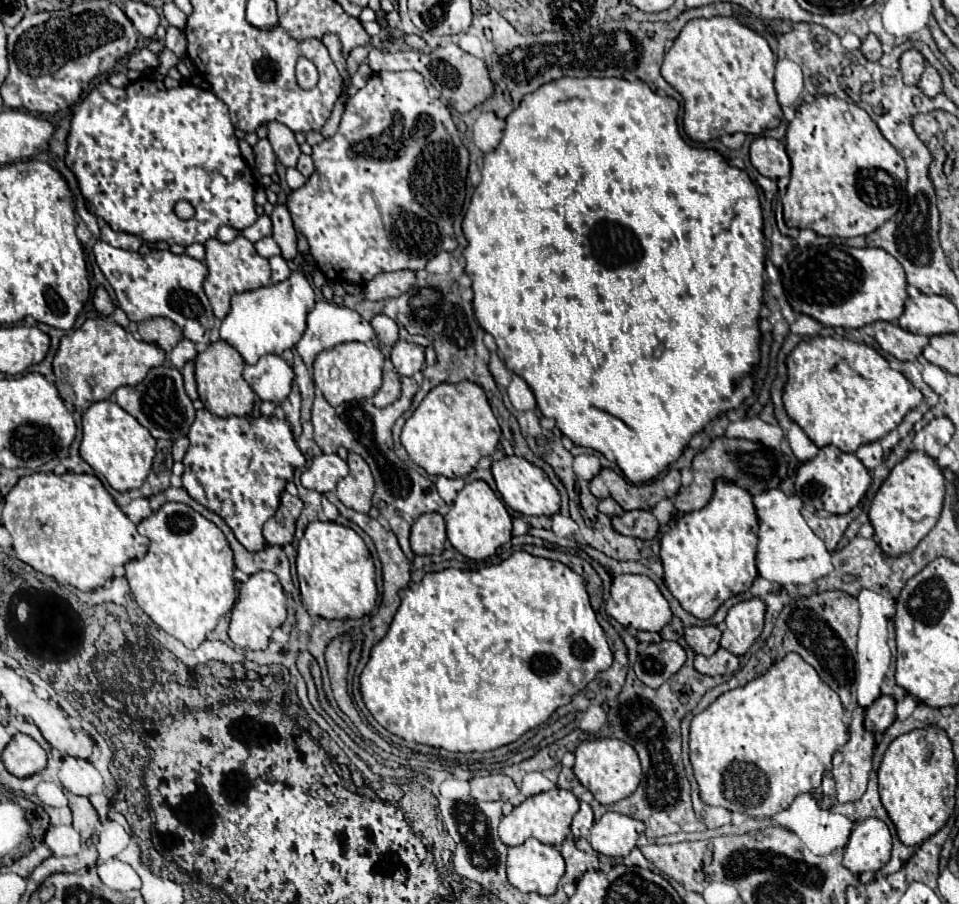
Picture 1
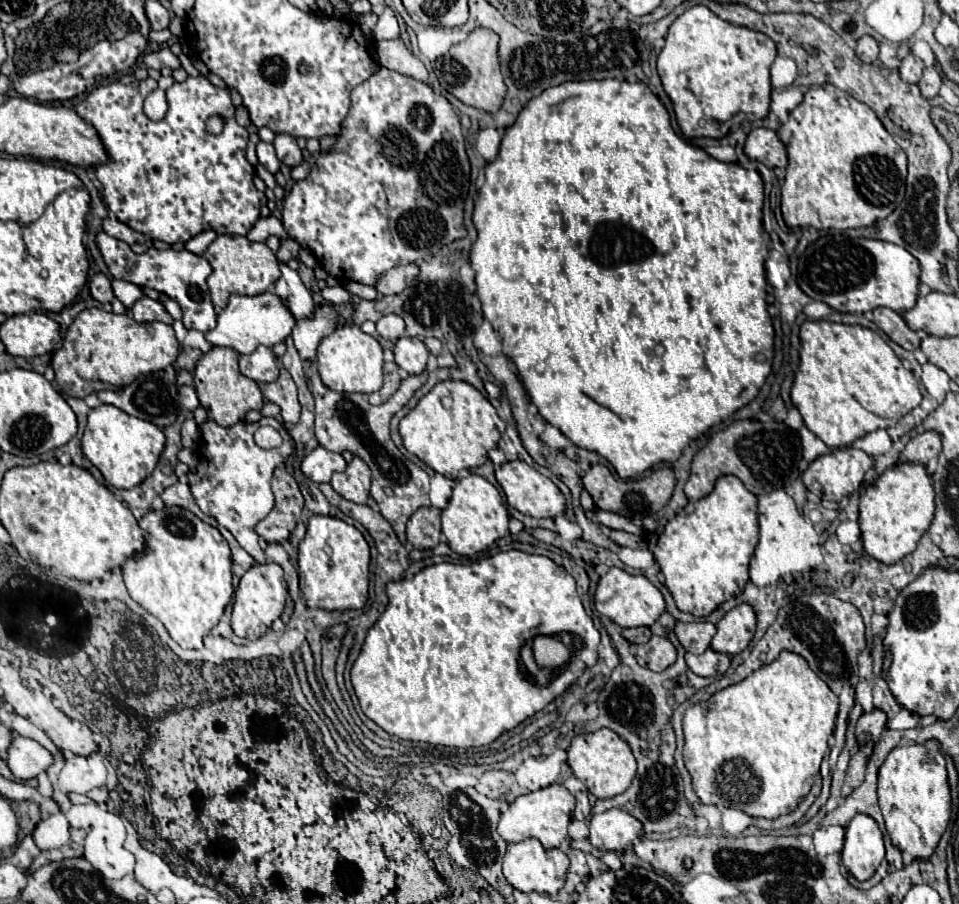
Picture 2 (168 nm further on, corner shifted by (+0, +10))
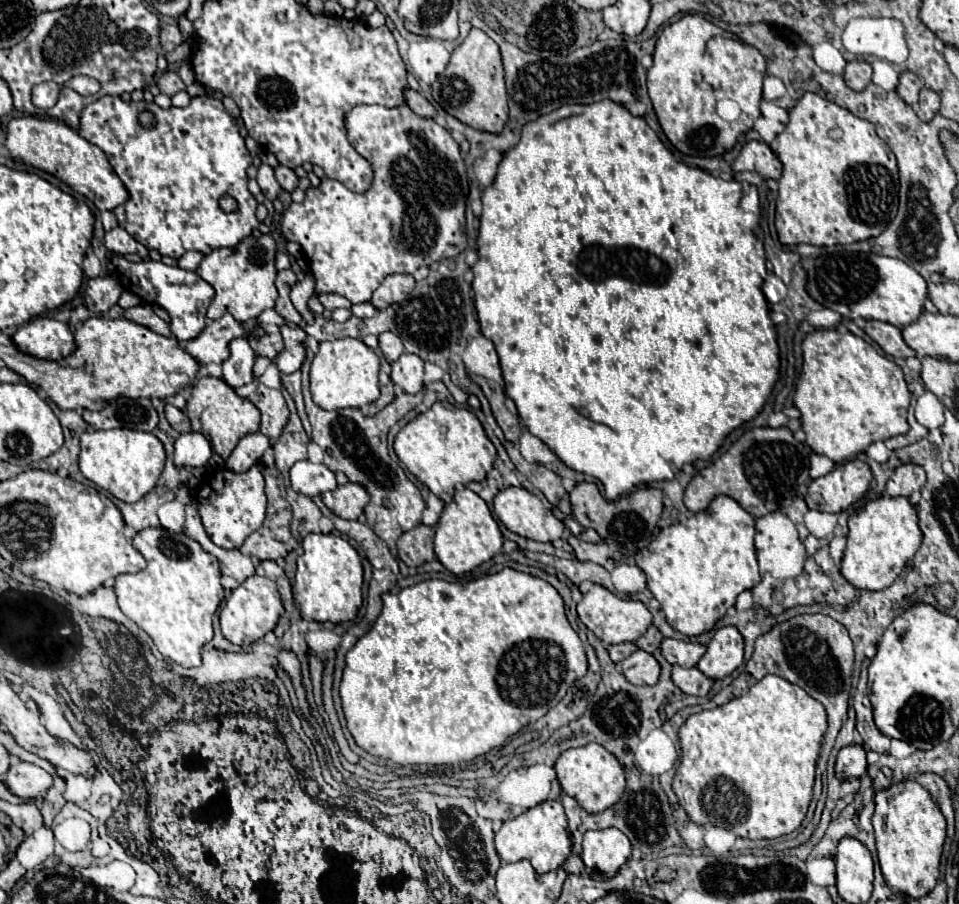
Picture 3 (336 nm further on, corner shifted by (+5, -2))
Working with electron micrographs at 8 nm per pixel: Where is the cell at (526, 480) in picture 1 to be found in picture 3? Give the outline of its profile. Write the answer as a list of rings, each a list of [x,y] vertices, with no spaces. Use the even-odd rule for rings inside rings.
[[[509,486],[493,500],[495,514],[515,534],[541,542],[563,538],[565,524],[553,516],[543,502],[525,488]]]

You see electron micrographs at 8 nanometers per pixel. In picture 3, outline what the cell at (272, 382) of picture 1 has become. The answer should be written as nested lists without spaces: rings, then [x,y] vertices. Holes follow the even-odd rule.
[[[241,338],[231,340],[229,348],[231,348],[231,356],[223,364],[223,380],[233,388],[253,382],[255,380],[253,364],[257,358],[255,350],[249,346],[247,340],[241,340]]]

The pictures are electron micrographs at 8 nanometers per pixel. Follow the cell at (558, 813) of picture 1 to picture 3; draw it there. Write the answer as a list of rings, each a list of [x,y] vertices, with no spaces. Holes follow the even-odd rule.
[[[547,800],[535,808],[529,808],[521,816],[503,822],[501,830],[495,834],[495,848],[503,862],[517,862],[525,858],[539,874],[559,868],[571,852],[571,836],[567,830],[563,804],[557,800]]]

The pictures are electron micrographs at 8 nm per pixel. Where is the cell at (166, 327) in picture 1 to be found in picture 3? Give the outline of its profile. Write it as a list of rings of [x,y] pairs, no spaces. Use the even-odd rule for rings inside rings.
[[[133,306],[133,308],[127,308],[123,316],[125,316],[127,320],[135,322],[135,324],[147,326],[149,330],[153,330],[153,332],[157,332],[157,334],[171,336],[171,330],[169,330],[167,322],[163,322],[163,320],[151,310],[151,306]]]

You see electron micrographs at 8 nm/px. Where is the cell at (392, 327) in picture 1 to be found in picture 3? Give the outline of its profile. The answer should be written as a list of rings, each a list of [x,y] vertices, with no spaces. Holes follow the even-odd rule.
[[[383,332],[379,336],[379,348],[381,348],[383,356],[387,358],[387,362],[395,362],[403,354],[403,342],[393,332]]]

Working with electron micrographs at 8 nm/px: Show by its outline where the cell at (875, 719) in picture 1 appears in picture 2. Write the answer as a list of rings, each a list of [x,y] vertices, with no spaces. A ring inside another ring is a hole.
[[[872,710],[872,712],[860,716],[860,720],[856,722],[854,736],[856,736],[858,744],[878,742],[884,728],[886,728],[886,714],[882,710]]]

